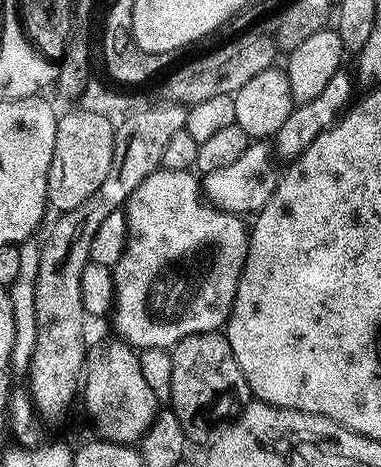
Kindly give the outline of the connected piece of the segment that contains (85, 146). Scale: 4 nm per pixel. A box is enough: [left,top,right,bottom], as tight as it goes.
[47,108,114,211]

